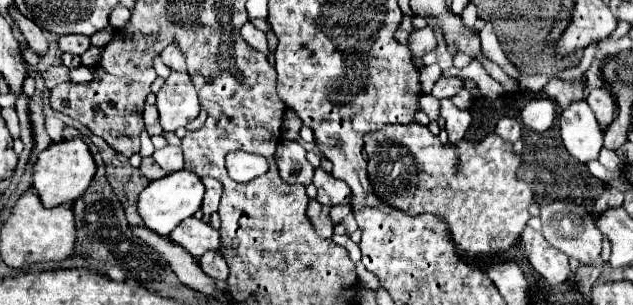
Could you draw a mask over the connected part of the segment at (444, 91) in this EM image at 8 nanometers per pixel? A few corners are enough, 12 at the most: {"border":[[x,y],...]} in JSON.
{"border":[[439,77],[429,93],[437,99],[453,97],[463,79]]}

